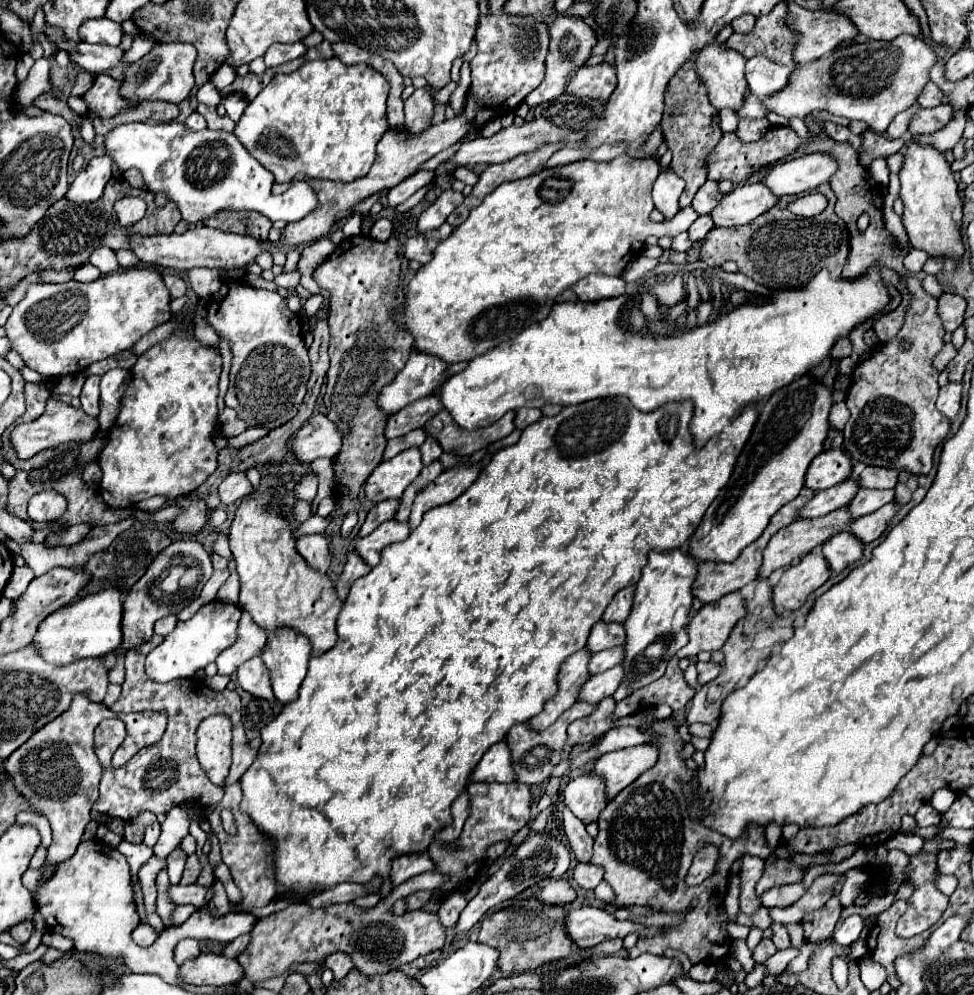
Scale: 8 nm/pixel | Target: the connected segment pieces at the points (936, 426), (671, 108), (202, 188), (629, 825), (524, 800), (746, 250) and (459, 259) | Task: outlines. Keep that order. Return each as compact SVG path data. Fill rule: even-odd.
M907 276L905 280L913 292L913 304L907 310L901 332L853 372L845 398L851 418L843 428L843 448L853 460L869 466L927 474L933 466L935 448L949 434L949 420L935 406L939 370L933 366L933 358L945 346L945 328L937 312L939 298L927 294L919 278ZM903 340L909 342L907 348L901 348Z
M689 66L681 68L681 72L675 74L675 78L669 82L669 86L665 90L665 114L661 120L661 128L663 128L665 142L667 142L669 150L673 152L671 170L679 178L685 180L685 190L679 200L679 206L685 208L691 204L695 192L707 180L705 158L707 158L707 154L711 154L713 146L717 146L717 142L723 136L721 128L719 128L717 108L709 102L705 86L701 84L695 70Z
M173 120L173 122L133 122L133 124L121 124L105 134L105 146L107 152L113 156L115 164L121 170L137 168L145 180L147 190L153 190L159 198L175 200L181 210L181 220L187 224L201 224L205 218L211 218L217 212L241 212L241 210L255 210L267 216L271 222L283 220L283 222L295 222L307 216L315 206L317 198L313 188L307 182L293 182L287 192L281 196L271 194L273 186L273 174L265 170L247 150L241 146L239 138L225 130L191 130L189 126Z
M673 718L655 720L647 726L639 728L641 732L651 736L653 746L659 750L659 758L653 770L641 774L637 782L629 784L621 790L601 812L599 816L599 834L593 846L591 864L603 866L605 882L615 892L615 904L641 904L663 908L665 912L685 912L685 924L677 928L667 928L663 934L653 938L639 938L635 948L629 950L631 958L637 958L645 952L649 954L663 954L667 948L681 950L689 956L693 964L709 962L727 956L731 938L721 928L727 922L723 910L723 898L727 894L727 878L730 877L729 868L737 858L745 854L767 858L773 850L765 844L765 832L759 826L753 826L745 838L731 840L719 832L705 828L699 822L693 822L687 816L687 800L681 792L681 784L693 780L693 772L685 766L679 752L683 748L683 740L677 732L677 724ZM701 846L717 846L719 850L719 864L717 870L705 880L701 886L685 886L685 874L691 866L693 856Z
M471 782L467 786L469 800L471 800L471 814L463 826L463 832L457 840L457 848L451 848L447 842L433 840L429 846L429 856L435 864L435 870L445 876L445 882L433 890L431 898L425 902L423 910L429 914L435 914L449 894L457 886L465 886L465 882L473 882L477 878L477 872L481 874L485 866L485 854L487 850L503 840L511 840L523 826L531 822L531 792L529 786L521 782L511 784L489 784L489 782Z
M819 186L829 204L827 208L815 218L793 218L787 210L787 204L793 196L785 196L745 226L731 226L731 228L713 228L707 238L703 240L701 260L709 266L721 266L727 260L733 260L739 266L739 272L753 278L755 282L767 288L797 288L803 286L813 274L821 268L829 268L831 276L841 276L841 270L849 256L849 230L841 218L833 212L835 194L829 186Z
M623 154L607 164L579 160L543 168L521 180L503 182L471 210L469 218L437 246L433 260L411 278L405 312L397 314L395 320L409 326L417 350L435 354L449 364L473 360L493 350L493 346L509 342L521 330L545 320L563 290L575 286L589 274L621 276L643 252L646 238L657 237L657 224L661 222L649 219L655 208L651 190L657 176L659 164L655 158L639 160Z

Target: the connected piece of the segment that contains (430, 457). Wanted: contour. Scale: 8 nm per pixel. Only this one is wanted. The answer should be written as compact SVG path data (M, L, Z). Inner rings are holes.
M427 438L425 444L423 444L419 450L421 450L421 458L423 458L425 464L437 460L437 458L441 456L441 452L443 452L441 446L437 446L437 442L433 442L433 438Z

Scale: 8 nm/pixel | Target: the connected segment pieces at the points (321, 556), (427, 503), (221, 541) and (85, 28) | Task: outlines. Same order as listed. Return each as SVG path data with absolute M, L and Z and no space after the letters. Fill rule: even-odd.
M305 534L297 538L297 550L299 554L319 572L327 572L331 564L329 556L329 544L323 534Z
M471 464L463 468L449 468L443 474L439 474L435 482L431 482L425 490L421 490L421 494L417 494L411 516L409 516L409 526L415 528L417 524L421 524L421 516L429 508L455 500L477 480L479 474L481 474L479 464Z
M217 532L217 540L213 544L213 550L221 556L225 556L227 560L231 558L231 550L229 550L229 542L227 542L227 534L225 532Z
M95 18L89 22L81 24L79 30L81 40L91 42L91 44L111 44L111 46L119 46L121 38L123 38L123 28L119 22L113 22L109 18Z

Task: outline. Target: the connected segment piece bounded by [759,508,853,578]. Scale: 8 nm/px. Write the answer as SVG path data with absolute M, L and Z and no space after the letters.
M839 508L833 510L829 516L821 516L821 518L801 518L797 522L791 522L789 526L781 528L767 544L767 548L763 550L763 566L761 566L761 576L759 578L767 578L773 570L777 568L785 568L791 566L795 560L799 560L801 556L809 554L811 550L819 548L823 542L827 542L831 536L835 536L837 532L843 532L849 524L853 522L853 516L849 512L849 508Z

